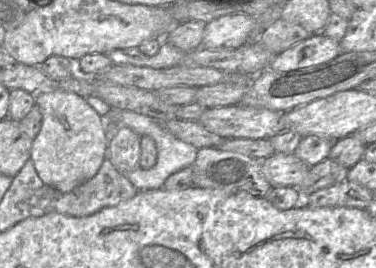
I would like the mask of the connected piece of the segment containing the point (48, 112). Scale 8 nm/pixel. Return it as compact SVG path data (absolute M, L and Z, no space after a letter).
M55 90L36 95L42 114L41 128L34 138L30 159L40 179L48 186L70 192L94 177L105 160L104 118L76 93Z

